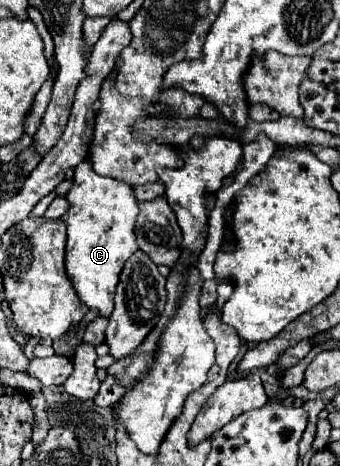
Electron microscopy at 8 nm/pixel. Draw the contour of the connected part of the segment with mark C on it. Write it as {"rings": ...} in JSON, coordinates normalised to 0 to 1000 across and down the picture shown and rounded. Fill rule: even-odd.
{"rings":[[[241,345],[218,367],[218,397],[194,418],[206,448],[182,461],[182,474],[200,487],[194,590],[259,663],[282,663],[294,680],[324,680],[353,582],[394,534],[406,534],[394,509],[406,431],[388,397],[359,397],[359,388],[324,388],[324,380],[282,376],[259,345]]]}

